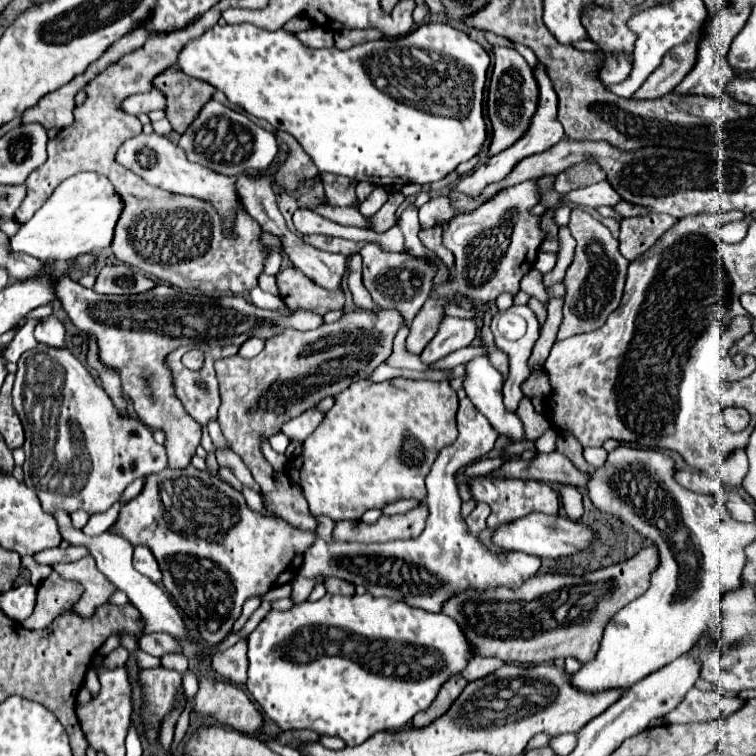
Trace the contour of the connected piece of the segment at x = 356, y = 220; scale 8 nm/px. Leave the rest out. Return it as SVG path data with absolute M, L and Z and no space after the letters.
M318 204L318 206L312 208L312 212L324 216L324 218L336 222L336 224L342 224L342 226L358 226L358 228L370 228L370 226L372 226L370 218L362 216L358 206L352 206L352 208L340 208L340 206Z

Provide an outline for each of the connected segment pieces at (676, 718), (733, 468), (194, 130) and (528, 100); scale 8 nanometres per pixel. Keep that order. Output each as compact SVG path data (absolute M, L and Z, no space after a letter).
M692 688L686 698L668 714L664 720L668 724L686 724L686 722L710 722L718 718L728 718L738 708L742 708L742 700L726 698L718 692L702 692Z
M734 450L726 456L726 460L716 466L716 478L726 486L738 486L742 484L744 476L748 472L748 458L744 450Z
M210 100L202 108L198 118L186 130L186 134L182 134L178 144L186 150L186 156L190 162L204 164L212 168L214 172L220 172L226 176L240 176L248 168L264 170L270 166L272 158L278 152L276 138L272 132L266 132L264 128L256 126L248 116L238 114L214 100Z
M492 44L492 54L494 54L494 72L488 92L488 116L492 122L494 136L490 144L490 154L498 154L502 152L502 148L514 144L514 140L518 140L522 132L526 132L526 124L530 122L530 116L534 114L538 102L538 84L534 80L532 68L514 48Z

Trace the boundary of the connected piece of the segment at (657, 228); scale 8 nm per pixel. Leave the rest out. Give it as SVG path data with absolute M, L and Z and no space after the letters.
M650 214L626 218L620 222L620 254L628 260L642 256L672 224L676 222L670 214Z

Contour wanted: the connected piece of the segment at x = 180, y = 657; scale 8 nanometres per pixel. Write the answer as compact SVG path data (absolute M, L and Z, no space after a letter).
M167 654L161 658L161 665L184 673L188 669L188 662L185 660L185 655L182 654Z

